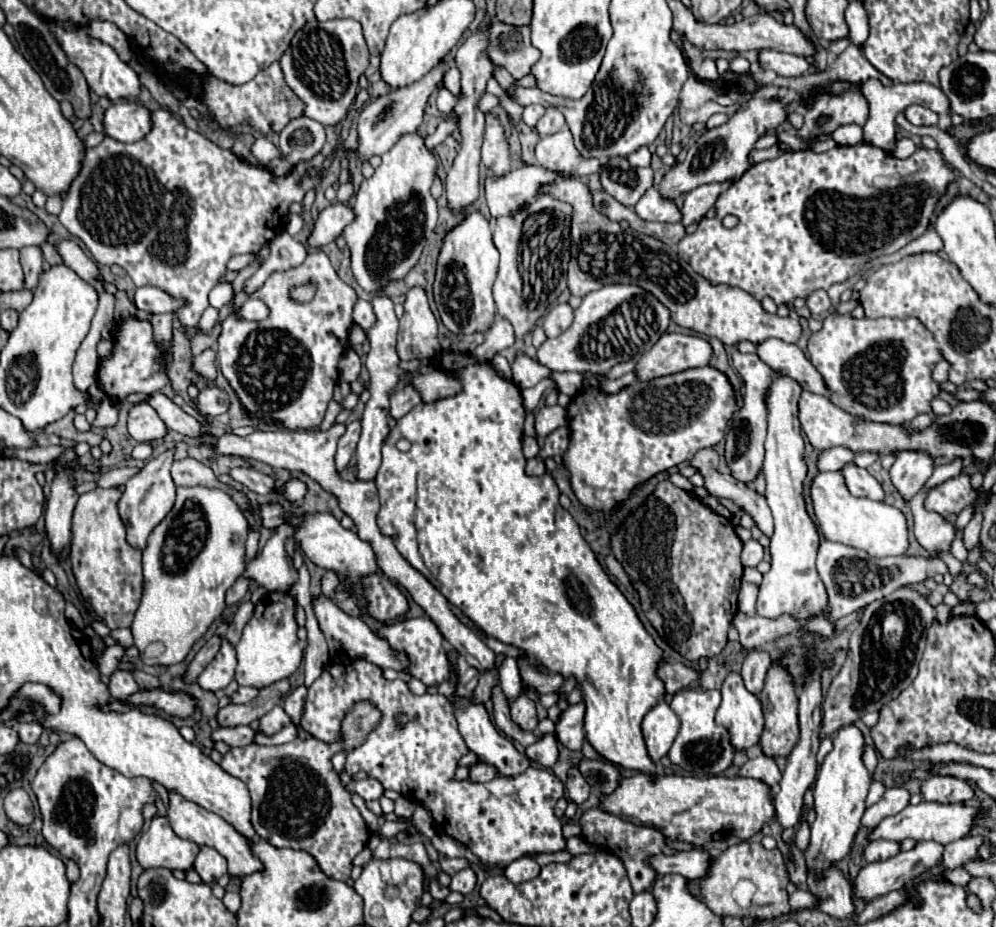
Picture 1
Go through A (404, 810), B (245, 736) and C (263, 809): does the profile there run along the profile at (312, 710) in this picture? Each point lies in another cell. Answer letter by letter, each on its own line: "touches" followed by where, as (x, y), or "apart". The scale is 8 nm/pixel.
A: touches (409, 798)
B: apart
C: touches (326, 740)

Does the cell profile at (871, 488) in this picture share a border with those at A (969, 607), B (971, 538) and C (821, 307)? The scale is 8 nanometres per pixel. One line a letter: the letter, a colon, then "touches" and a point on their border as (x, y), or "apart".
A: apart
B: apart
C: apart

